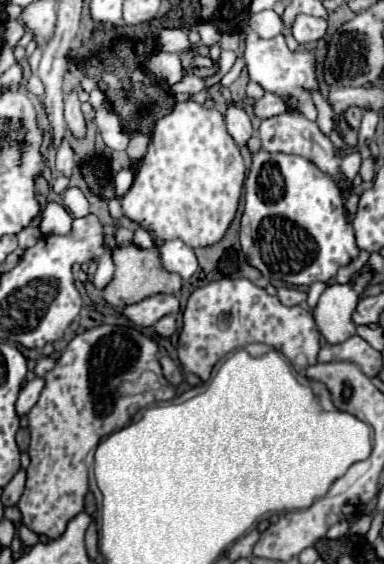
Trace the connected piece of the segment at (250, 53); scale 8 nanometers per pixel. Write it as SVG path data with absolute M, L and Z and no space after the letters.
M272 37L272 39L250 39L244 47L244 59L248 67L250 81L258 83L264 91L274 93L284 99L288 113L302 113L310 121L316 121L316 105L312 101L312 93L320 89L318 77L316 77L316 55L314 51L296 49L290 51L284 37Z

